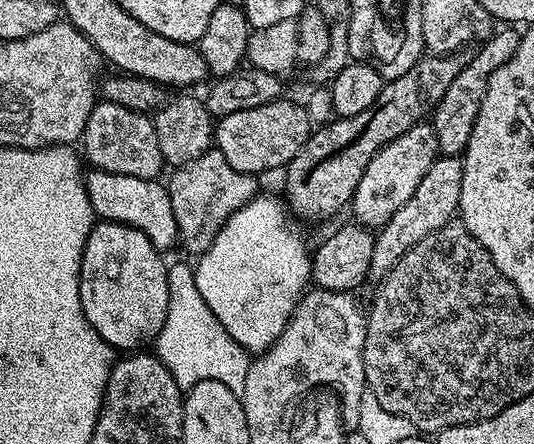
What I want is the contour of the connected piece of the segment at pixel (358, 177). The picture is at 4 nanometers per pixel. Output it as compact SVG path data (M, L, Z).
M467 50L450 55L425 54L413 67L406 69L402 77L387 80L382 93L378 93L378 101L374 101L374 105L370 105L366 113L358 113L354 117L345 119L336 117L327 126L317 126L302 145L302 149L294 153L294 157L288 162L283 172L285 175L282 195L287 206L297 216L305 215L308 219L328 219L331 215L338 214L343 207L345 210L351 204L354 193L358 189L358 181L362 181L362 173L366 173L366 165L370 165L374 156L390 141L394 141L394 137L402 137L406 129L421 122L429 112L436 108L442 101L442 97L446 97L446 89L454 85L454 77L458 77L458 73L462 73L462 69L468 64L469 58Z

